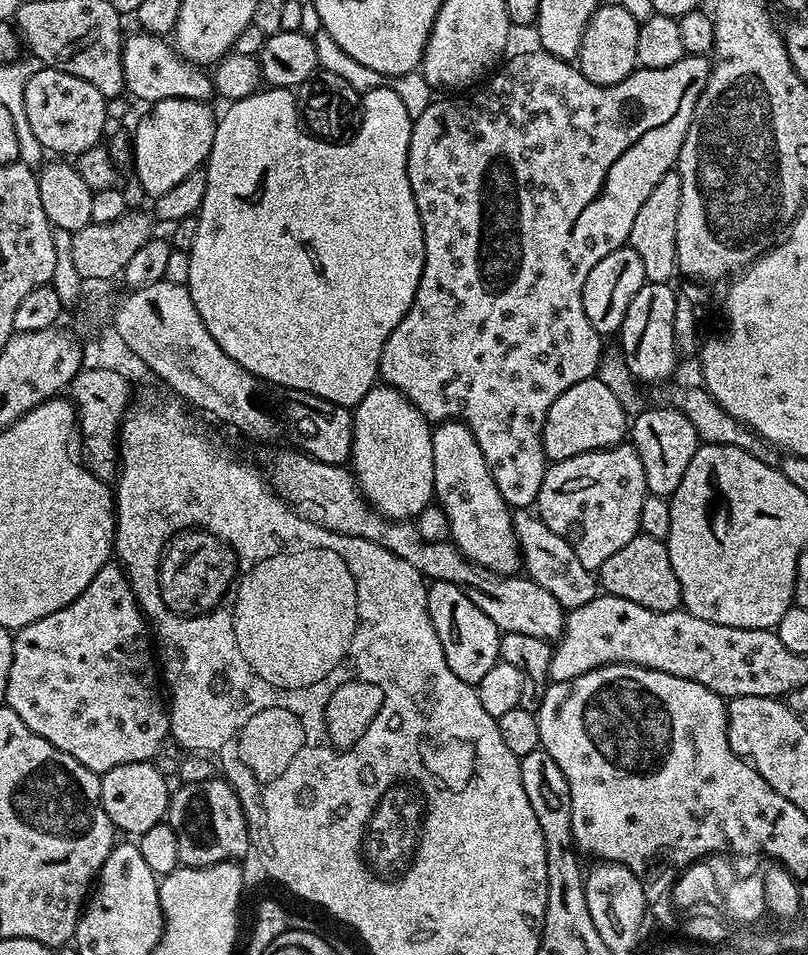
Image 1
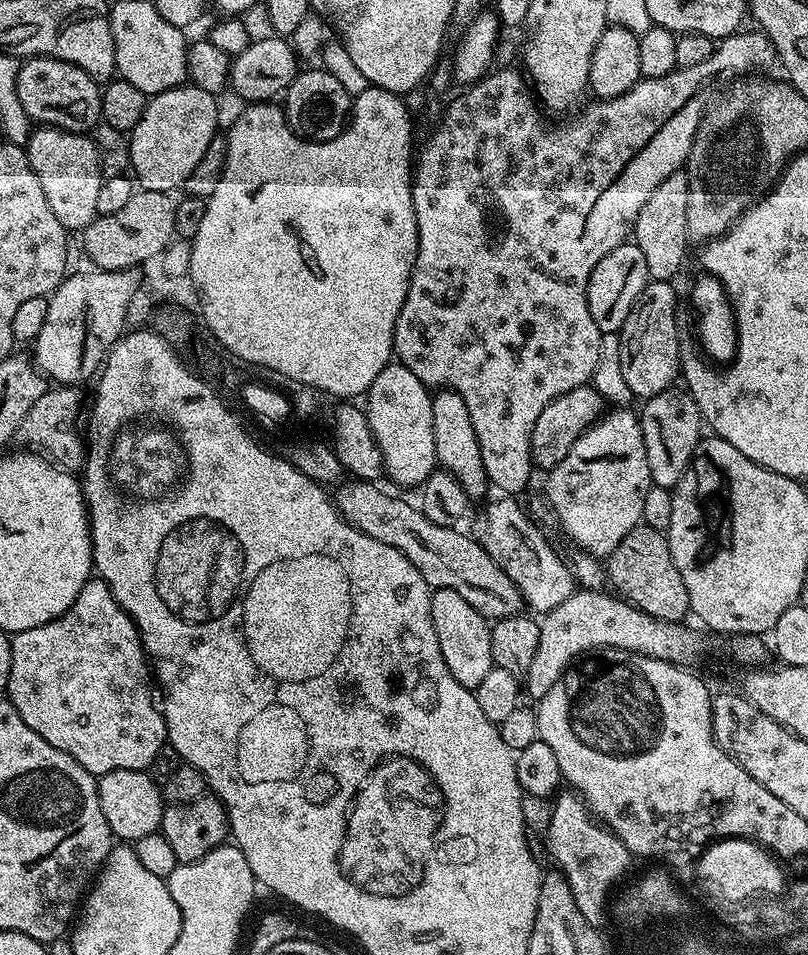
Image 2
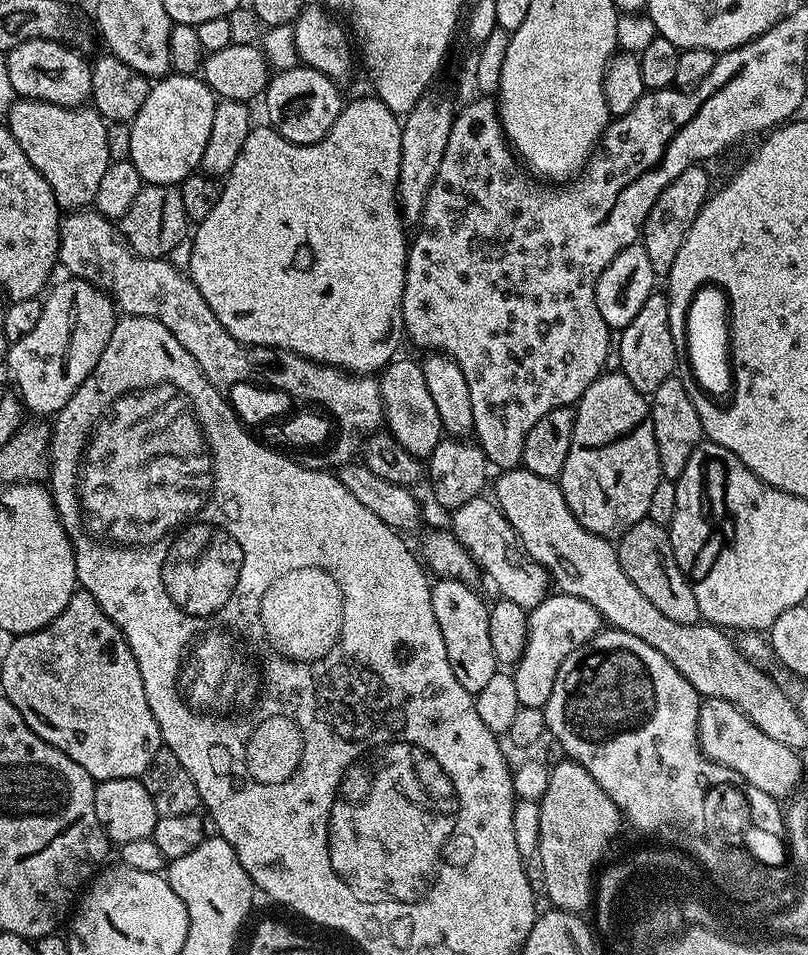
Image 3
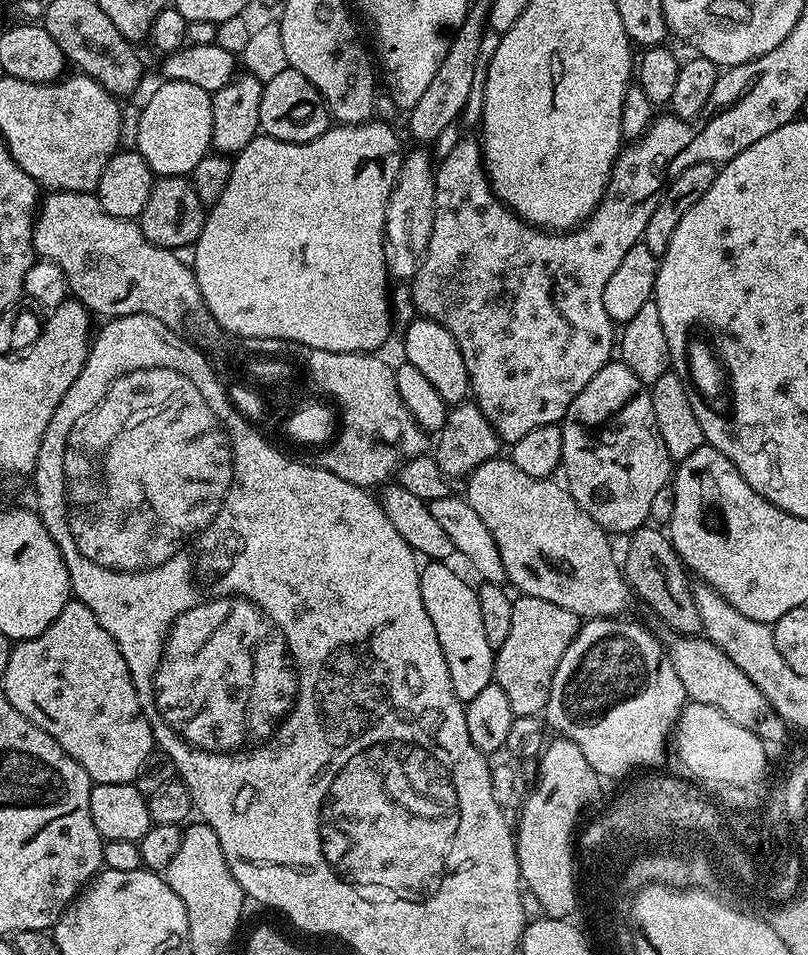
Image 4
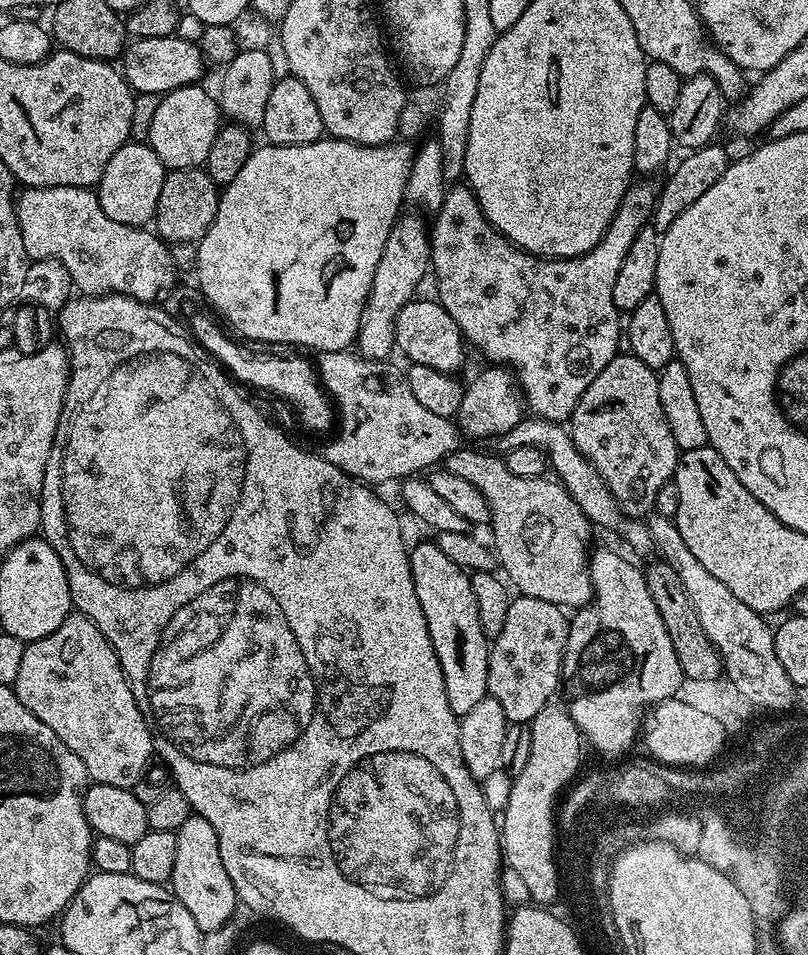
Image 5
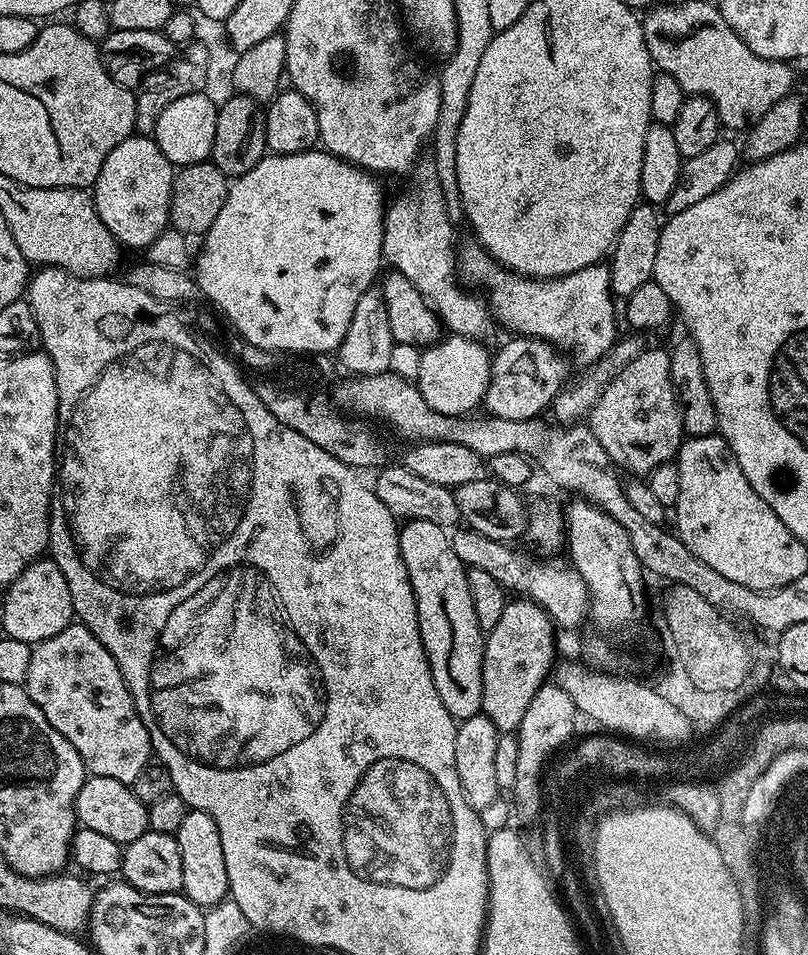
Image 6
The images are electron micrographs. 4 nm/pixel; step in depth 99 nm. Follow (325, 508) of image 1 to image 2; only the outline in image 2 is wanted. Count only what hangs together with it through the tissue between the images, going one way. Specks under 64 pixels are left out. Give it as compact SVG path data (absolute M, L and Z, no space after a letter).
M355 478L341 483L335 489L336 496L334 492L336 509L349 524L353 524L370 538L386 542L386 546L394 546L394 550L401 552L412 563L414 570L422 574L429 589L445 588L454 590L454 594L462 594L462 598L466 598L466 602L470 602L470 606L474 606L474 610L478 610L478 614L482 614L485 620L495 622L507 616L515 616L521 611L522 597L518 586L514 586L514 582L506 578L506 570L502 570L502 566L498 566L498 562L494 562L494 558L486 554L486 550L476 541L475 535L468 533L467 536L466 533L460 532L459 527L447 528L430 522L430 518L426 518L426 514L421 512L415 503L407 504L404 500L395 500L390 493L383 492L380 486L371 480Z

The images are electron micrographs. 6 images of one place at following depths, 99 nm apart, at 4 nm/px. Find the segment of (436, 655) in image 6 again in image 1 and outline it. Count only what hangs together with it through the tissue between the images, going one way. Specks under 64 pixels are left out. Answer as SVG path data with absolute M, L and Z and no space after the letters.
M434 580L428 584L428 613L432 619L434 630L438 634L438 642L442 642L442 650L446 654L446 662L462 682L475 686L500 660L500 628L458 590L450 582Z

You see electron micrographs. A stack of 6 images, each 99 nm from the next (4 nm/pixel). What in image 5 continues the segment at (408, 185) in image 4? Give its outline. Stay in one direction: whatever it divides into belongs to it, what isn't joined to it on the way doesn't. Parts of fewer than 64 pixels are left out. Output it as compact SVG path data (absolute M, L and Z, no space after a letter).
M397 216L386 238L386 246L382 246L382 258L378 258L378 270L374 270L374 282L370 286L360 329L354 341L355 351L367 360L388 360L391 357L391 352L396 348L398 310L402 310L402 306L417 295L416 287L423 282L424 275L429 275L432 241L429 225L426 220L424 224L425 217L420 216Z

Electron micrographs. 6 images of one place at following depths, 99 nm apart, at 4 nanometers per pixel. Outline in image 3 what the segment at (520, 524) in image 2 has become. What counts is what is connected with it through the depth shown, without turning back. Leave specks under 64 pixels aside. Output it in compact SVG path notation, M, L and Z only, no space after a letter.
M487 495L470 498L470 502L451 509L450 516L452 535L456 536L464 549L471 554L477 569L483 575L485 572L496 583L499 595L503 599L518 602L518 606L531 610L550 595L550 577L547 570L528 556L519 537L516 536L514 526Z

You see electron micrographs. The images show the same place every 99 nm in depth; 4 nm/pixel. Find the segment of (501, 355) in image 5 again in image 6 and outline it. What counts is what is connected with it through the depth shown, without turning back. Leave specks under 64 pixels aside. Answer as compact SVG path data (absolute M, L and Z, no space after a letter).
M469 242L458 252L458 276L465 285L477 284L488 291L486 300L490 312L501 329L509 328L517 337L544 340L563 350L573 361L576 359L580 366L597 364L618 339L618 319L607 263L591 264L558 278L535 280L532 276L509 272L485 248Z

